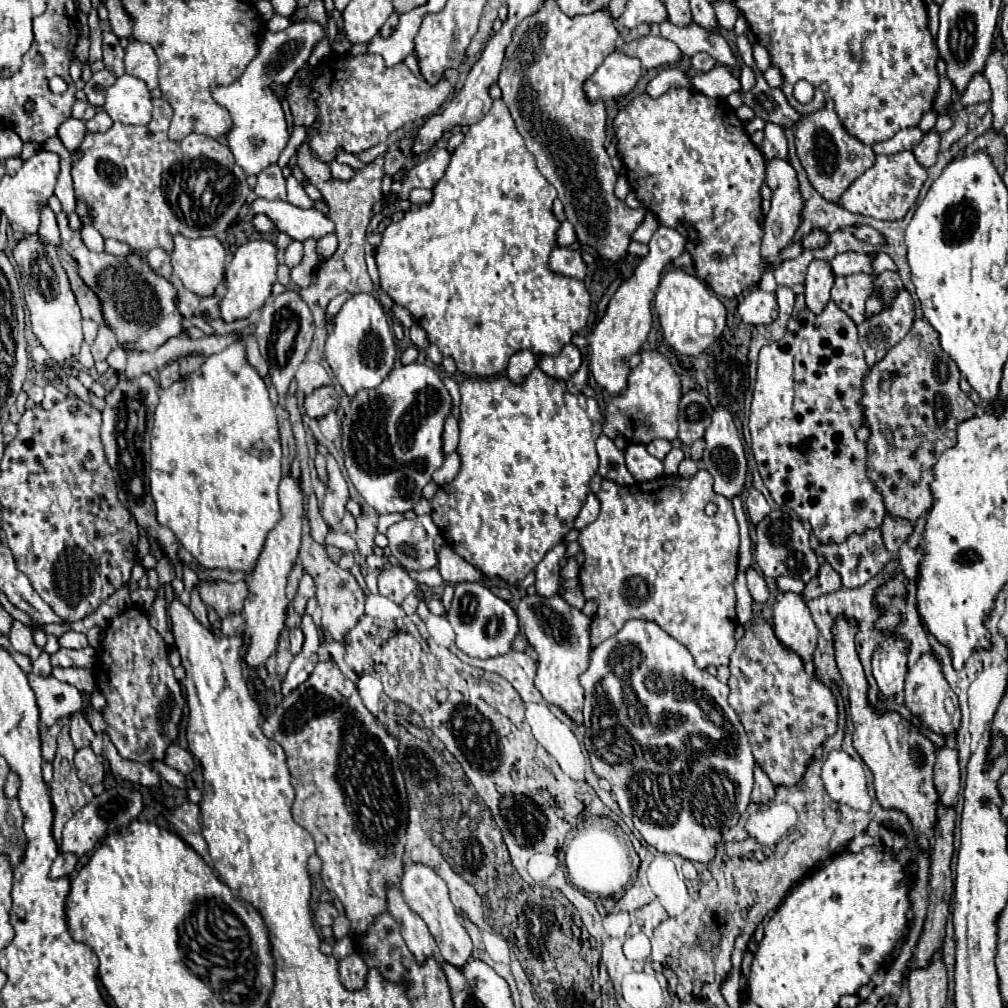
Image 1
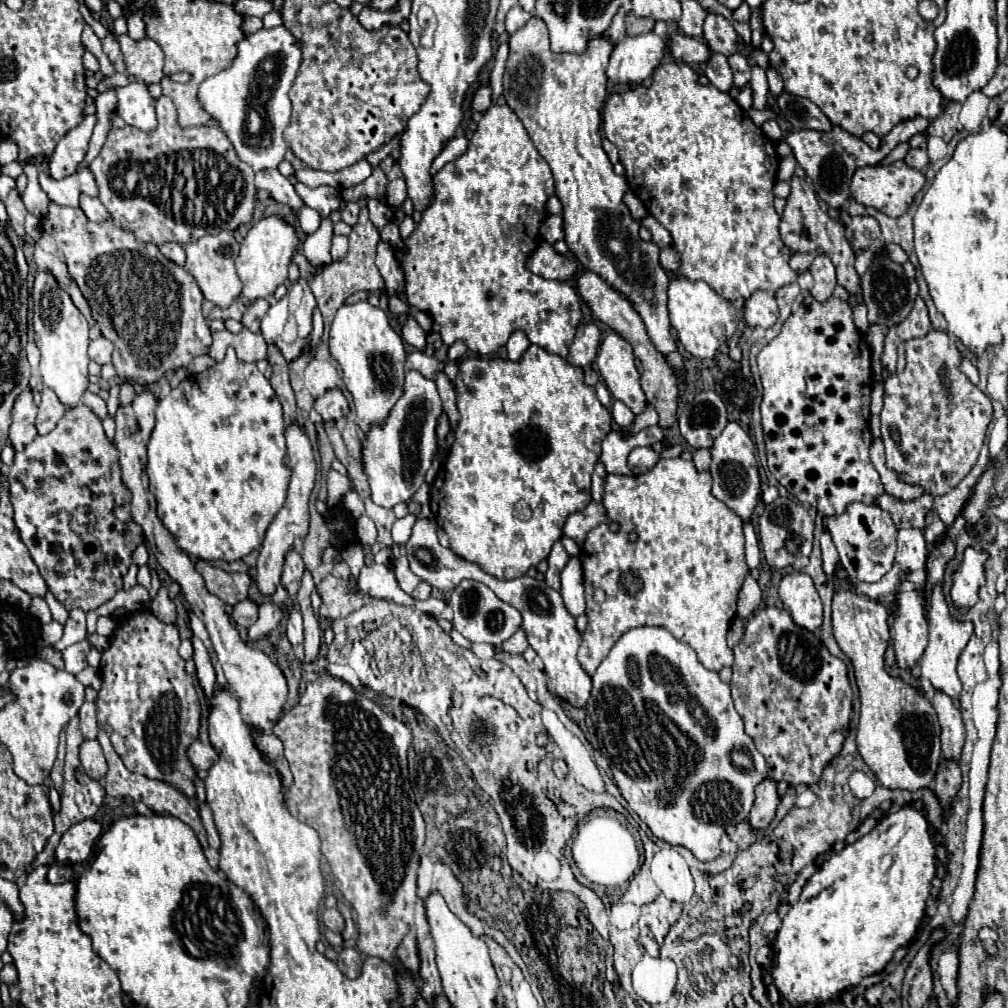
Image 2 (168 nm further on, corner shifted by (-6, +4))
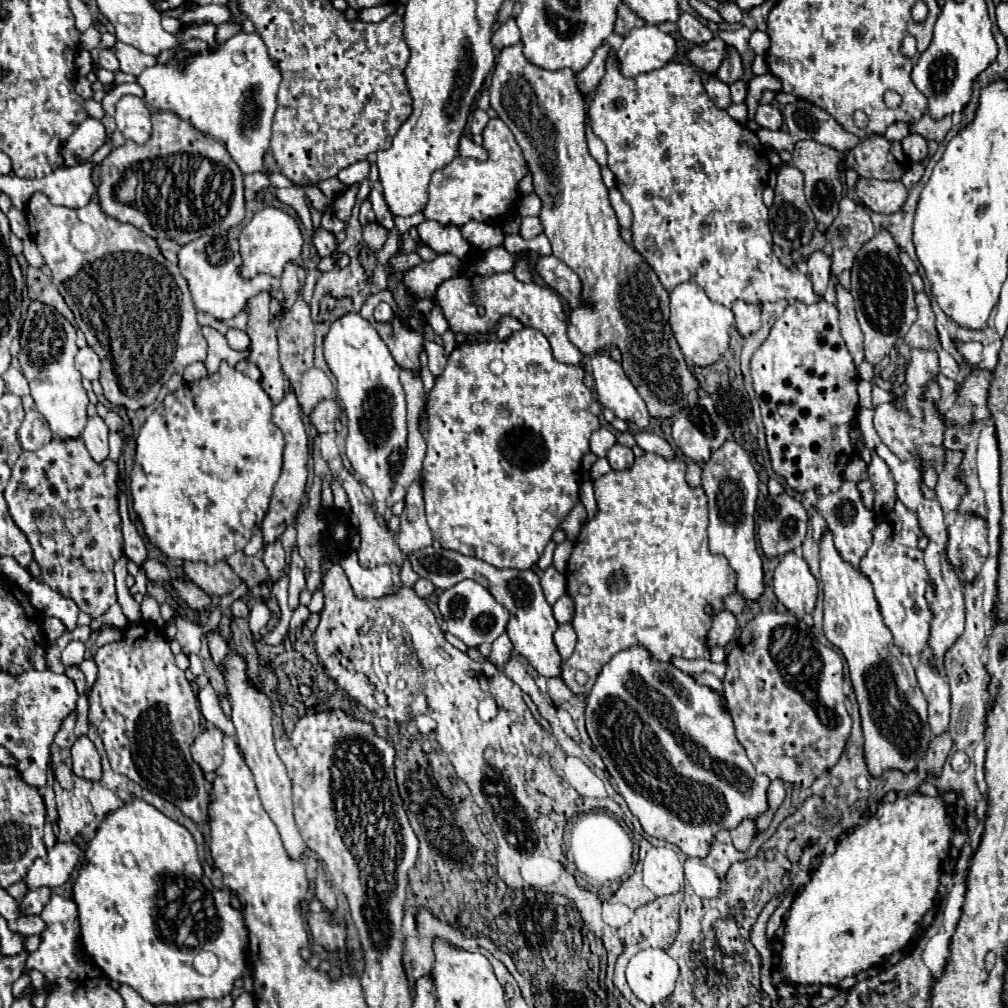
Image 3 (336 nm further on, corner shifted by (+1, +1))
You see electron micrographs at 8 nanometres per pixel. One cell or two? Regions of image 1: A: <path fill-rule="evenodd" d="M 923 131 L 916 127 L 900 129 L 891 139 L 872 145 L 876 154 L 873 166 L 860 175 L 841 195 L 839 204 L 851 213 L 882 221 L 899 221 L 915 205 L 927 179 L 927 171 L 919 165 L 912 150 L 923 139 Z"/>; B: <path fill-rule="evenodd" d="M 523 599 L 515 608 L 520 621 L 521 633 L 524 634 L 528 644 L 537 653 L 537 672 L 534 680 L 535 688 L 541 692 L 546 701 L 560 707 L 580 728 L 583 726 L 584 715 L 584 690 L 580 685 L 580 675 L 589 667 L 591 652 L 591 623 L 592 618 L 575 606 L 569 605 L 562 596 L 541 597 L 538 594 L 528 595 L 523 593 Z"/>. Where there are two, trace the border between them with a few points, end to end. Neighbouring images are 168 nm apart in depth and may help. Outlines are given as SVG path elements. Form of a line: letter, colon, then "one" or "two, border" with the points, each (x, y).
A: two, border (911, 151), (903, 150), (894, 154), (880, 153), (876, 155)
B: one

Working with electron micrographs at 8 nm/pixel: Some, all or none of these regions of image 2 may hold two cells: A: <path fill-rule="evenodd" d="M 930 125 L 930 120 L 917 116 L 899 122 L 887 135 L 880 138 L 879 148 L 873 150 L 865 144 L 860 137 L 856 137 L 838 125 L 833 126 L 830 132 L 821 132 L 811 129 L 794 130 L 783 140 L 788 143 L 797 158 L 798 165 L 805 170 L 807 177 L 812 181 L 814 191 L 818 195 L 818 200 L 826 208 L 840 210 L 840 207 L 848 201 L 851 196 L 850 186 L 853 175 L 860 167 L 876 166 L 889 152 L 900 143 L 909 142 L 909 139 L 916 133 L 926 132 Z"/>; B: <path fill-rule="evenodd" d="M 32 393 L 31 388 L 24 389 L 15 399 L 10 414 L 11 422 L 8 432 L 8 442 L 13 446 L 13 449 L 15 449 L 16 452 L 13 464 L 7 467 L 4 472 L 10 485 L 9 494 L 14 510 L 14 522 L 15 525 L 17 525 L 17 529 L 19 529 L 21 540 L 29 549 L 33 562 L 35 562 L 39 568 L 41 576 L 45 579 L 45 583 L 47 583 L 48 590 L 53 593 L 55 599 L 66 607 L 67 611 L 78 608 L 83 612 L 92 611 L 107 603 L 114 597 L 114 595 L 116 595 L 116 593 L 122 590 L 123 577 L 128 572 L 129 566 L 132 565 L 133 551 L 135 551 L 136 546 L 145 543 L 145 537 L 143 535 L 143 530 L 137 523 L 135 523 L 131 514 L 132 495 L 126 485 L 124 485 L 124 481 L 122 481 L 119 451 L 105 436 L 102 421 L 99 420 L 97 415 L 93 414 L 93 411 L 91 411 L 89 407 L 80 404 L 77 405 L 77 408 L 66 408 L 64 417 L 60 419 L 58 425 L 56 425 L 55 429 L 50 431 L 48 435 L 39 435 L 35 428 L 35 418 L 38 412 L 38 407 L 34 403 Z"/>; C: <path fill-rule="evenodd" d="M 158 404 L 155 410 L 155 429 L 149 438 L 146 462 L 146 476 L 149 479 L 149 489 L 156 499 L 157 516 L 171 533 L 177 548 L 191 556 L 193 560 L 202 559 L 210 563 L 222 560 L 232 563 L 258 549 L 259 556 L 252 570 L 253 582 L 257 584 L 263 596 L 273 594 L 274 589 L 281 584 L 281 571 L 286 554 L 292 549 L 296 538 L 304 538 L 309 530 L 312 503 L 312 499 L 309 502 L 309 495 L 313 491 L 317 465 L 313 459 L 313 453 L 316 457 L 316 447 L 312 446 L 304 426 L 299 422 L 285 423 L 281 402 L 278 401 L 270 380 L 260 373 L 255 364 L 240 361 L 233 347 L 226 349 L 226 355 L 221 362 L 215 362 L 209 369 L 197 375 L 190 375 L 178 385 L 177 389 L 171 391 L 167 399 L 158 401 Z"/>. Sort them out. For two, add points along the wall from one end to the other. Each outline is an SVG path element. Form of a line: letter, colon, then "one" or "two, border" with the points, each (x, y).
A: one
B: two, border (37, 433), (30, 442), (16, 452)
C: two, border (286, 424), (284, 463), (290, 471), (289, 482), (284, 502), (270, 521), (259, 548)

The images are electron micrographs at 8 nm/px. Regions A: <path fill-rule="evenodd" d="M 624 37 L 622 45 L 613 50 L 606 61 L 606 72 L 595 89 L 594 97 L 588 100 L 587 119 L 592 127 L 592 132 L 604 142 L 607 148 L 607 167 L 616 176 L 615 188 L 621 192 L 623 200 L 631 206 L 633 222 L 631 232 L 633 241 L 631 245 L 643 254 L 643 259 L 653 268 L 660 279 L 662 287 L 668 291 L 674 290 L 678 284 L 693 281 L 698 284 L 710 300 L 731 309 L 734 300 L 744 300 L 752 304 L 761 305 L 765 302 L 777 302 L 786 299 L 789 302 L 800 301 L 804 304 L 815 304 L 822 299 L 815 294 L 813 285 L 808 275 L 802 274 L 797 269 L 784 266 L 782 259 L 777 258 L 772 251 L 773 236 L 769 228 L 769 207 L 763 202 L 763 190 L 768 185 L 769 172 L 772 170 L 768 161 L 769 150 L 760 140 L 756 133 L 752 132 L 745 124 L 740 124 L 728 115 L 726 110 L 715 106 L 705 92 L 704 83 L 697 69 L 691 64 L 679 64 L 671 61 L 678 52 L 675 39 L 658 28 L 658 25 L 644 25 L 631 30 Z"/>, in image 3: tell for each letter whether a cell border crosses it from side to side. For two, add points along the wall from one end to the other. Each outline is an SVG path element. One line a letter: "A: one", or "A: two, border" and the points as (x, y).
A: two, border (615, 51), (619, 71), (626, 77), (633, 77), (670, 61)

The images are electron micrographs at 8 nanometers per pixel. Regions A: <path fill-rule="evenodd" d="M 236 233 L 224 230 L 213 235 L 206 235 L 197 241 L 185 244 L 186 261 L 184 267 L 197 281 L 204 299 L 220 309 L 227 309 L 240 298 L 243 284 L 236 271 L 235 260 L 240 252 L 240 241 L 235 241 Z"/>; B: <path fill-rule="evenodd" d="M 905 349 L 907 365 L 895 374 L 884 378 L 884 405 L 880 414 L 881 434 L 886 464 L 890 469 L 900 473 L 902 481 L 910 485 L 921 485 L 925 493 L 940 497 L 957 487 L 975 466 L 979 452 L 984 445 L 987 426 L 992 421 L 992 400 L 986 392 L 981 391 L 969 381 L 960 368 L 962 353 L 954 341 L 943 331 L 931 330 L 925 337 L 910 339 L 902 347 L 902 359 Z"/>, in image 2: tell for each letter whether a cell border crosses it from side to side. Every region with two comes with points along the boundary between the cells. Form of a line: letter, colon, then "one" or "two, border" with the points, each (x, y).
A: one
B: one

